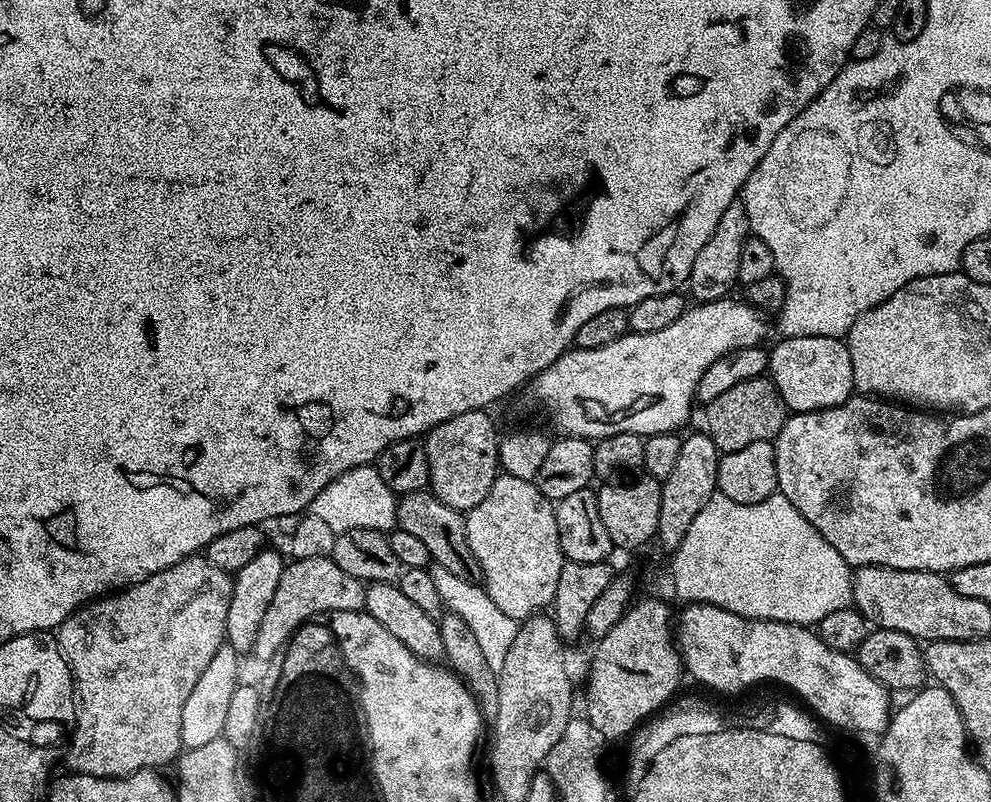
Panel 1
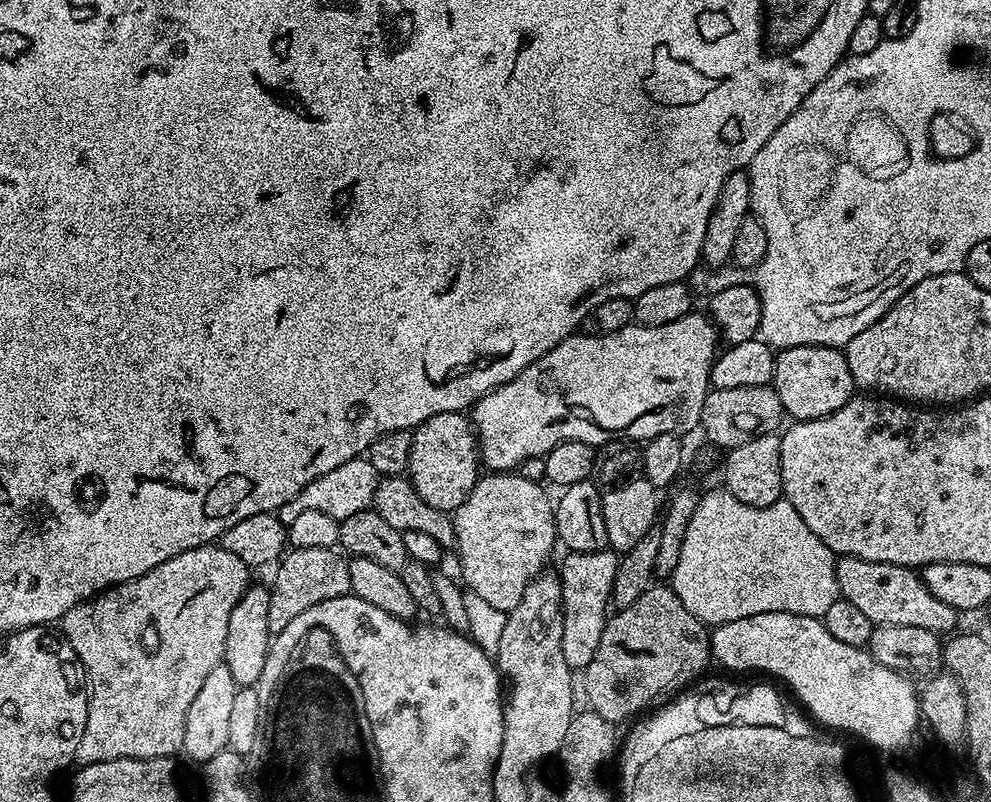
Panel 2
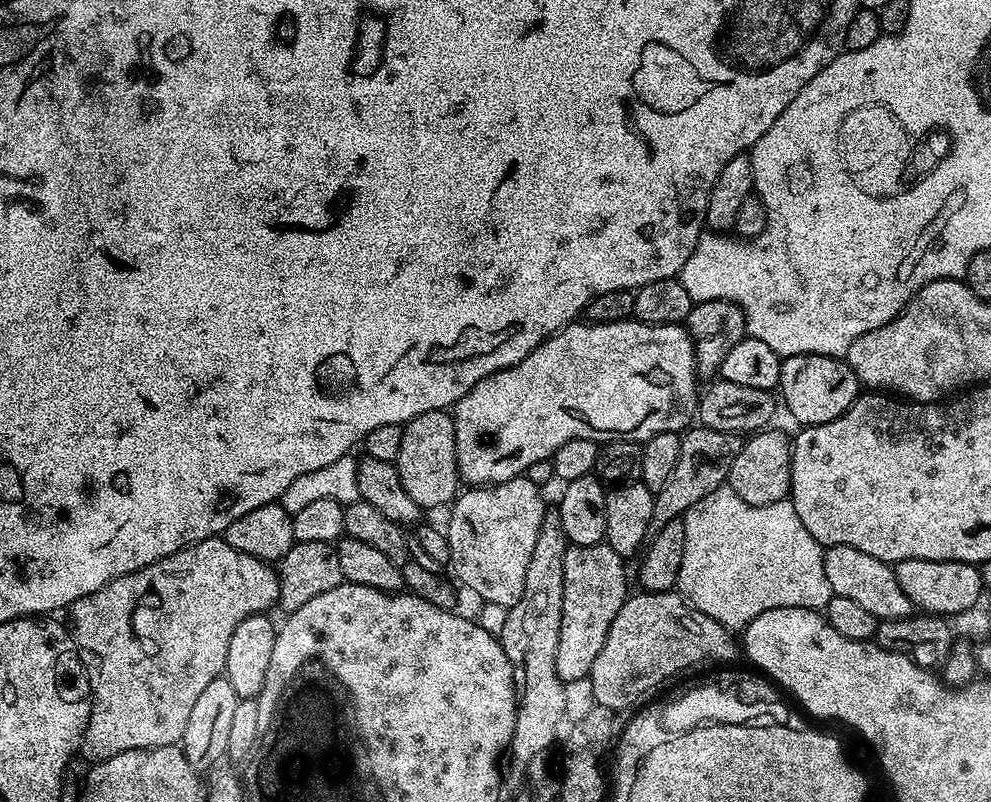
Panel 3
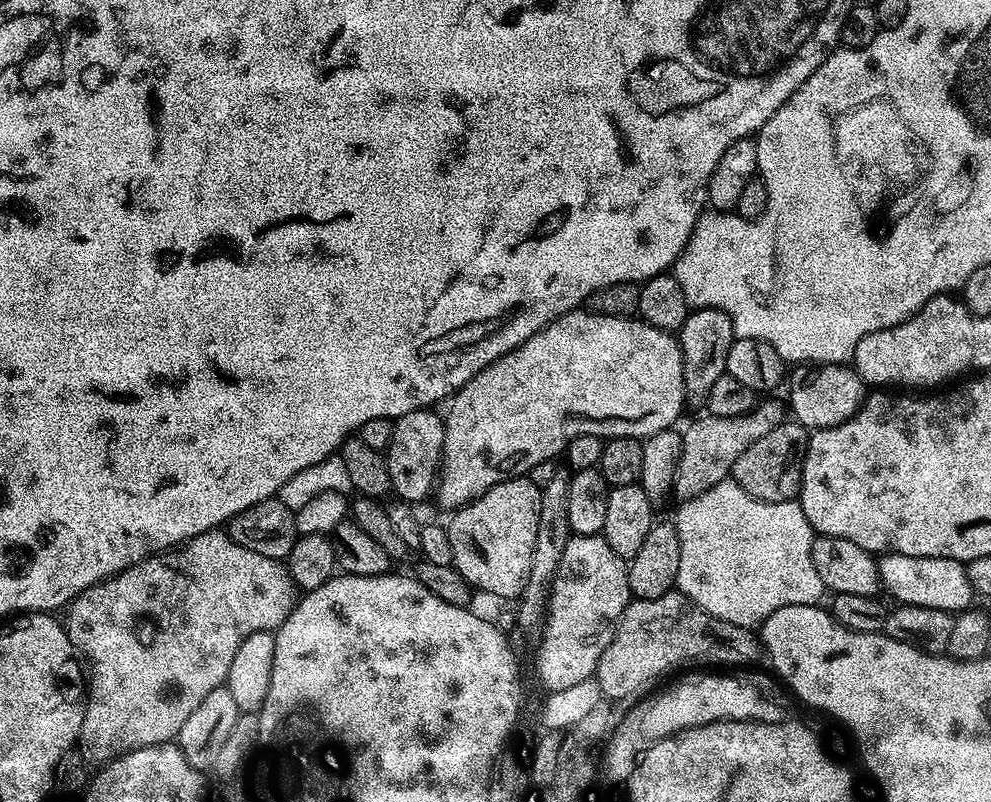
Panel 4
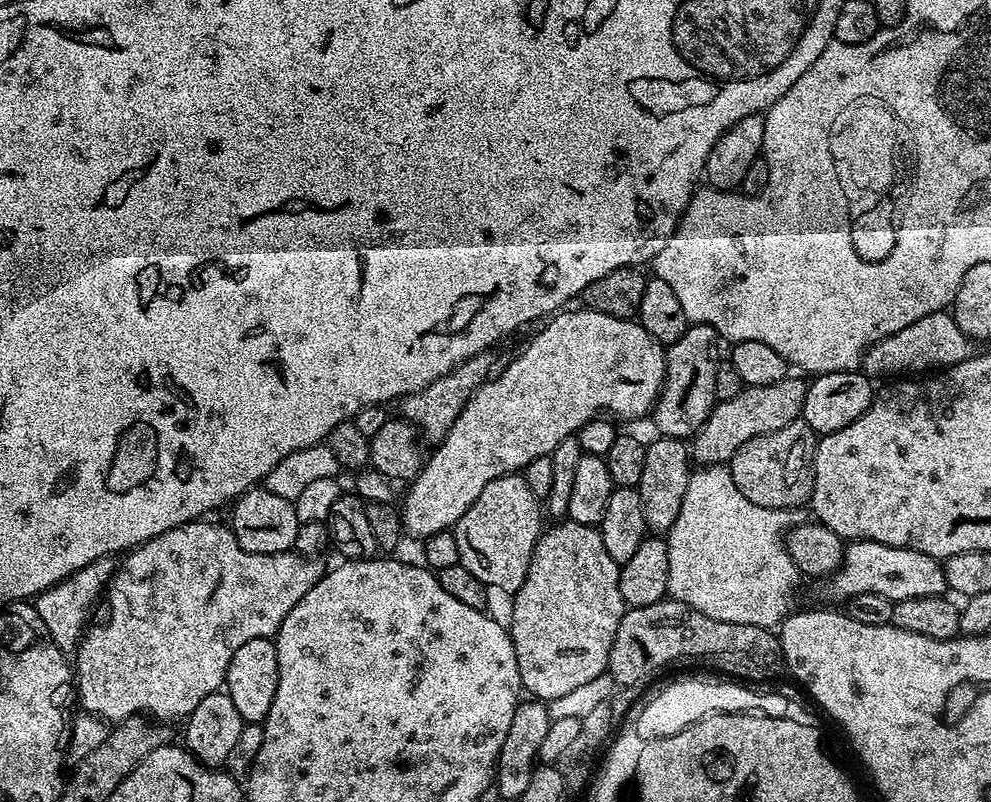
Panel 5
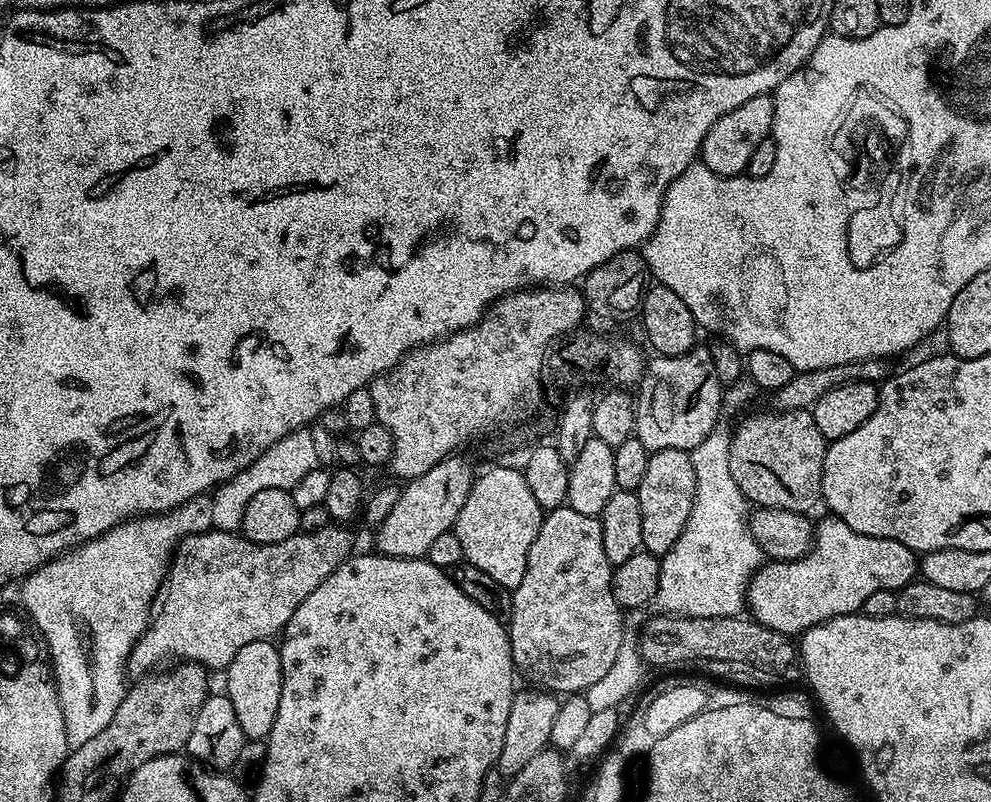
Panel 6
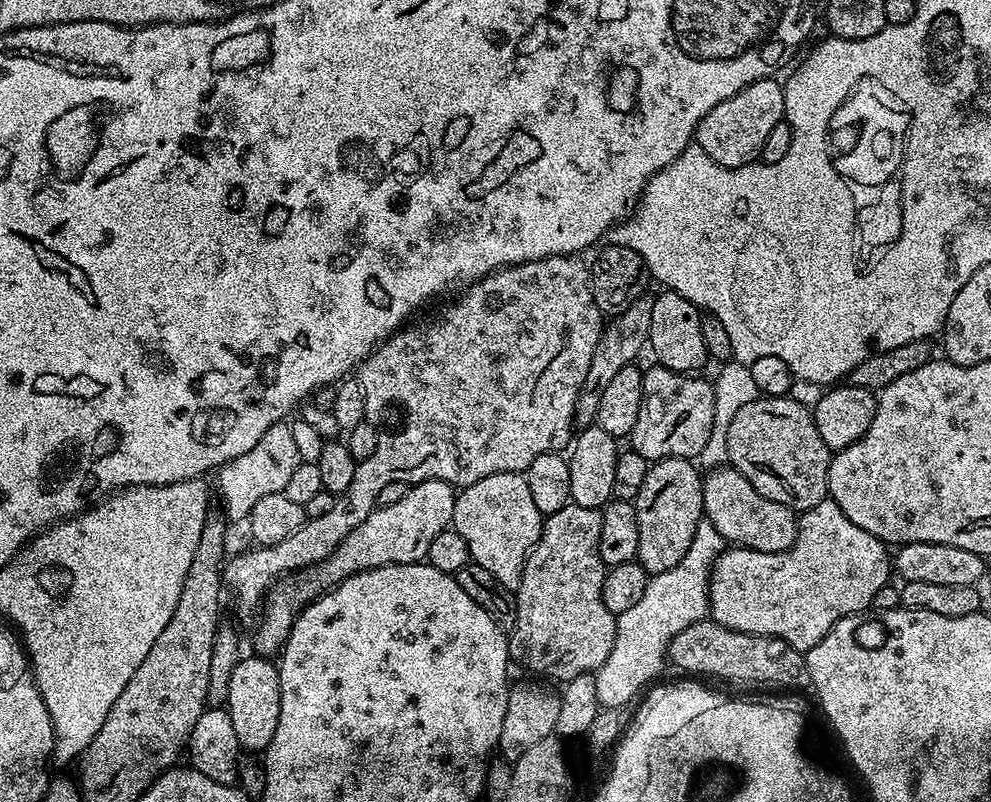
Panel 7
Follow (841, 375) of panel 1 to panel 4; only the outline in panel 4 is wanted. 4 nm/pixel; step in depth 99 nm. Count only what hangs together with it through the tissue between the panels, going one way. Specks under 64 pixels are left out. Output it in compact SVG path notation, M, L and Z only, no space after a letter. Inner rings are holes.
M808 364L796 366L790 372L787 381L787 407L794 415L795 423L804 425L809 430L818 428L836 428L855 416L864 403L866 385L864 379L848 364Z

